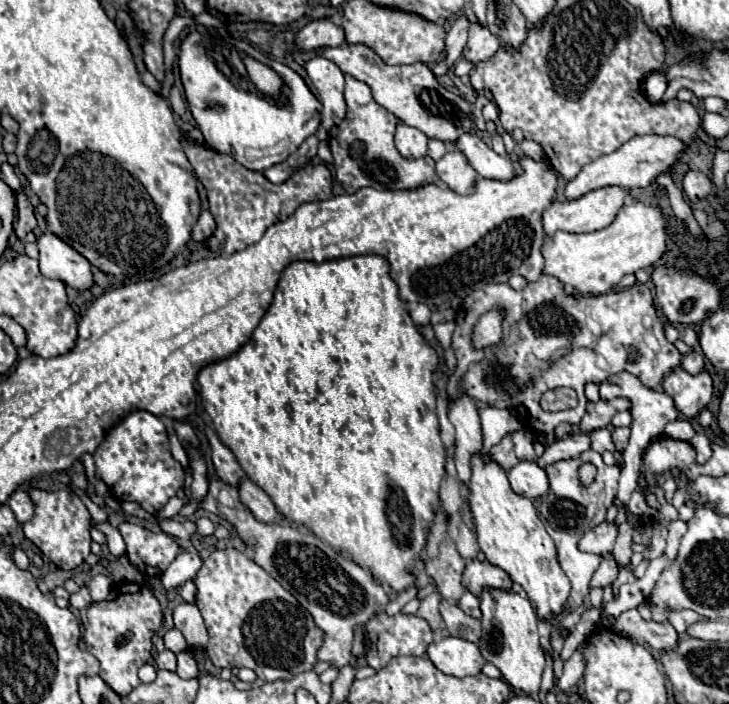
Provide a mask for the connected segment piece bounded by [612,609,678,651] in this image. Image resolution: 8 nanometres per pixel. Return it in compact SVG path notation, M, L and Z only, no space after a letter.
M636 609L624 611L622 617L612 625L612 631L618 635L624 635L632 641L644 641L646 645L654 647L656 651L666 651L676 647L676 631L668 623L656 623L656 621L644 621Z

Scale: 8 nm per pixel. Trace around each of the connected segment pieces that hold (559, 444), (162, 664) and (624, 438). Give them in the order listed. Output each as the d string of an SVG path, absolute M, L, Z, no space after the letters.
M574 433L574 435L568 435L564 439L558 439L552 445L548 445L544 455L538 459L538 463L548 465L548 463L556 463L560 459L576 459L576 455L580 455L588 449L590 449L590 435Z
M162 651L158 653L158 661L156 661L156 667L158 669L166 669L166 671L176 671L176 655L172 651Z
M614 427L612 429L612 441L616 445L616 451L622 455L626 445L628 445L628 439L630 439L630 429L628 427Z

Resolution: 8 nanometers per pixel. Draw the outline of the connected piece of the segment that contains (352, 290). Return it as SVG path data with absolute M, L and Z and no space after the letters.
M354 255L340 257L322 263L292 261L278 281L274 299L264 313L262 321L254 329L252 337L230 357L204 365L198 371L200 399L206 413L212 417L214 431L222 443L236 455L246 477L264 489L274 501L276 509L290 521L302 523L314 531L316 537L330 543L334 549L344 549L364 569L370 569L380 583L390 585L394 591L404 591L414 583L414 567L418 565L418 553L426 545L428 529L434 521L432 505L438 503L438 489L444 477L444 445L440 439L440 427L436 417L436 397L432 375L438 367L438 353L422 337L414 325L406 303L398 295L398 287L390 277L390 263L382 255Z

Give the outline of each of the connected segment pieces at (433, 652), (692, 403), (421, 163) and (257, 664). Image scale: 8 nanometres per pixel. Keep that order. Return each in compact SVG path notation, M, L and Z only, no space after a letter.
M442 637L440 641L430 643L426 655L436 669L454 677L478 675L486 663L474 643L458 637Z
M678 365L664 377L662 389L674 399L678 413L682 413L686 419L694 419L712 399L712 377L690 375Z
M344 75L346 89L344 99L348 105L348 113L344 121L338 127L336 143L332 149L334 157L334 169L338 183L346 189L346 193L352 193L352 189L362 187L374 187L374 189L414 189L416 185L424 183L436 183L438 177L434 173L434 161L426 155L419 159L404 159L396 147L394 147L394 134L399 119L380 107L372 91L366 83L360 83L352 75Z
M234 547L214 549L194 577L194 583L198 587L196 607L210 635L206 655L218 669L246 667L268 683L292 679L314 669L318 663L316 651L324 643L324 631L316 627L312 615L298 599L246 553Z

